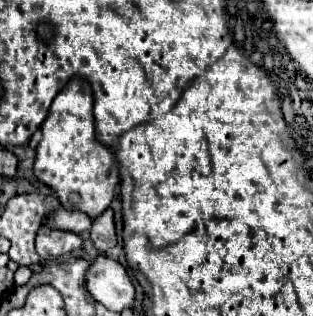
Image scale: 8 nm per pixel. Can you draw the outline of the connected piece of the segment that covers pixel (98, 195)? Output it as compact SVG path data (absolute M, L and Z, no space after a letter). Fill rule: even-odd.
M74 78L52 102L48 120L42 124L42 140L36 148L34 176L38 182L50 186L64 208L80 210L90 218L100 216L114 198L118 184L118 164L112 152L94 138L92 94L88 82Z

